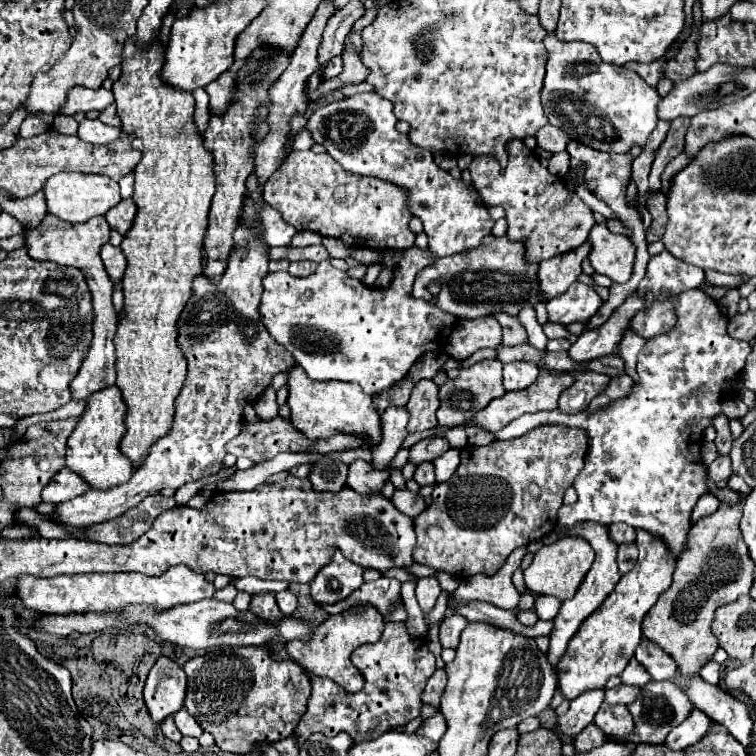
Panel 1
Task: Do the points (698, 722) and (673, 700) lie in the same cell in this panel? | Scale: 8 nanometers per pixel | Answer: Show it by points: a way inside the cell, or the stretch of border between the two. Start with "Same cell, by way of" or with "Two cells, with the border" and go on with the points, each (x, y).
Two cells, with the border (665, 743), (669, 732), (672, 732), (673, 728), (681, 725), (683, 720), (689, 715), (689, 712), (692, 712), (694, 708)

